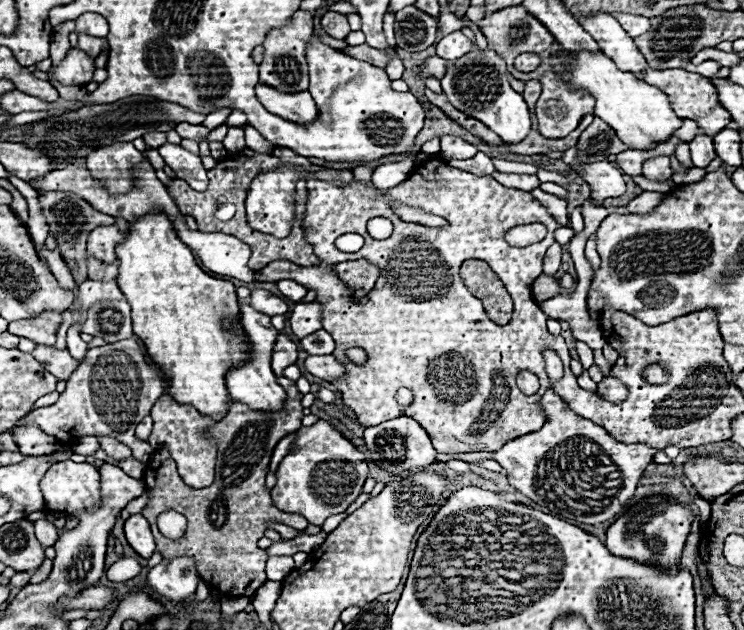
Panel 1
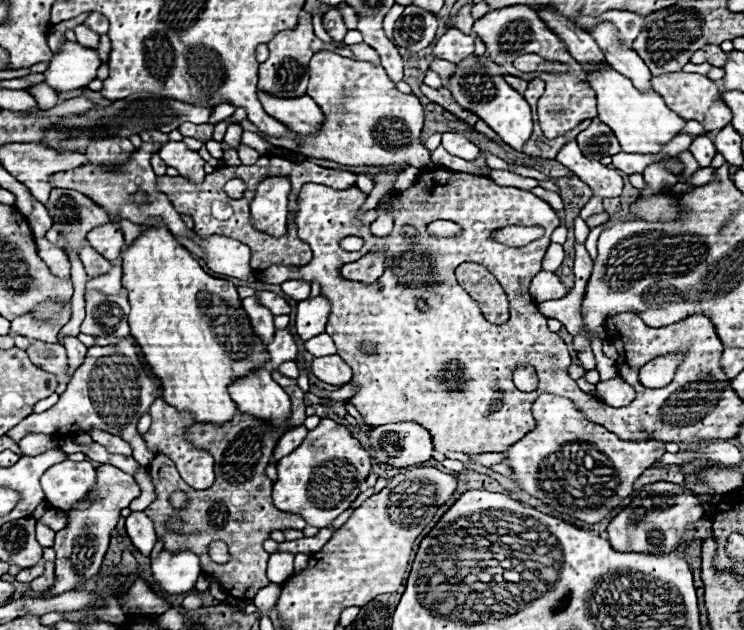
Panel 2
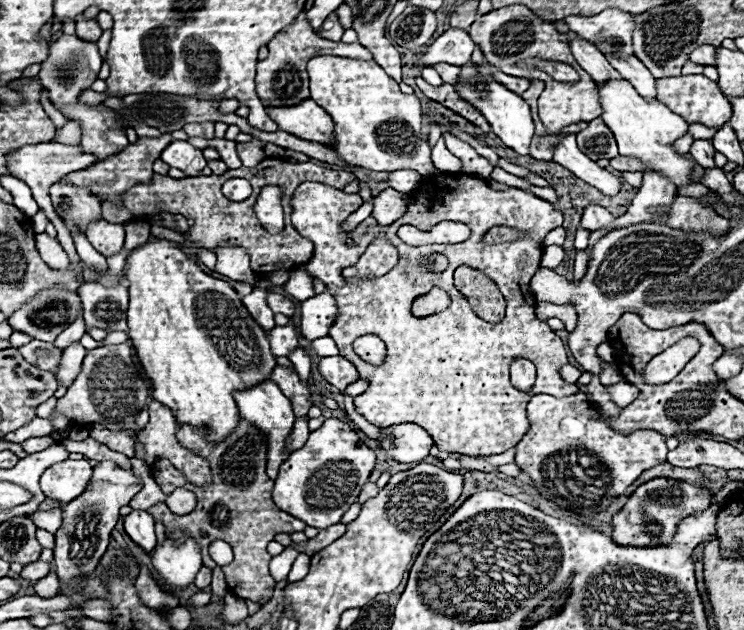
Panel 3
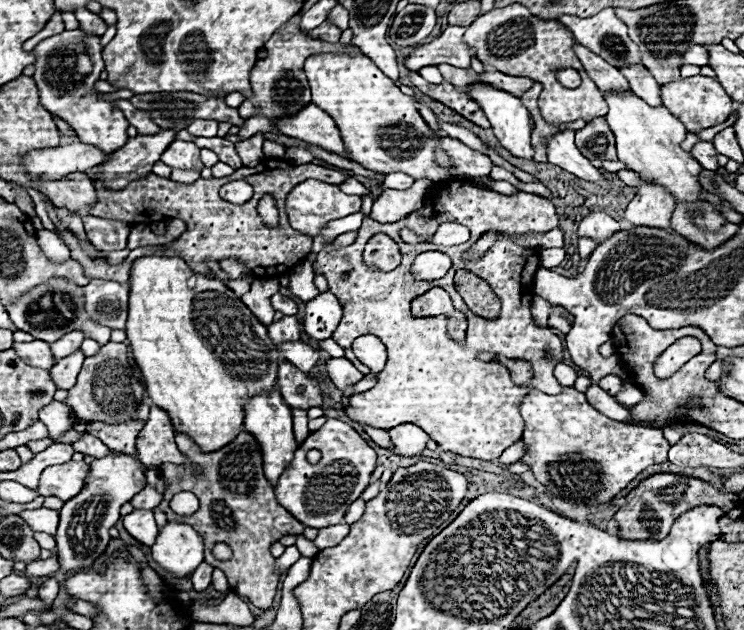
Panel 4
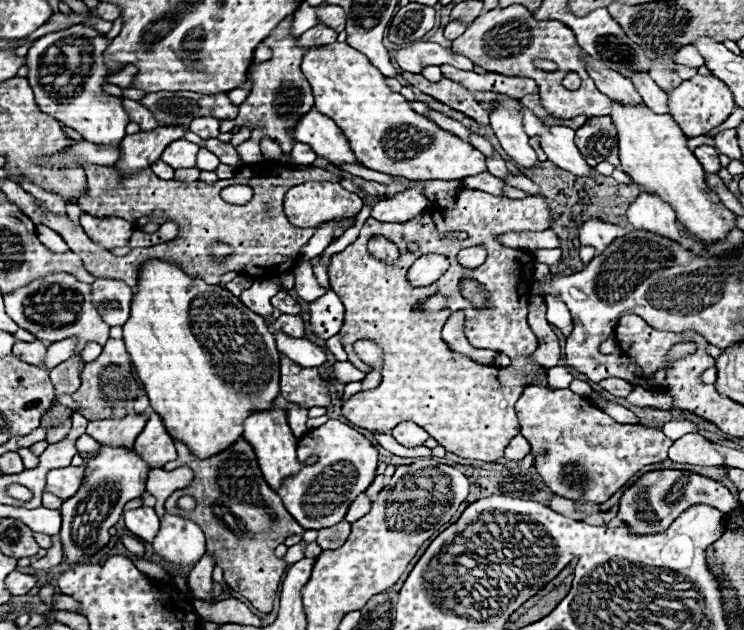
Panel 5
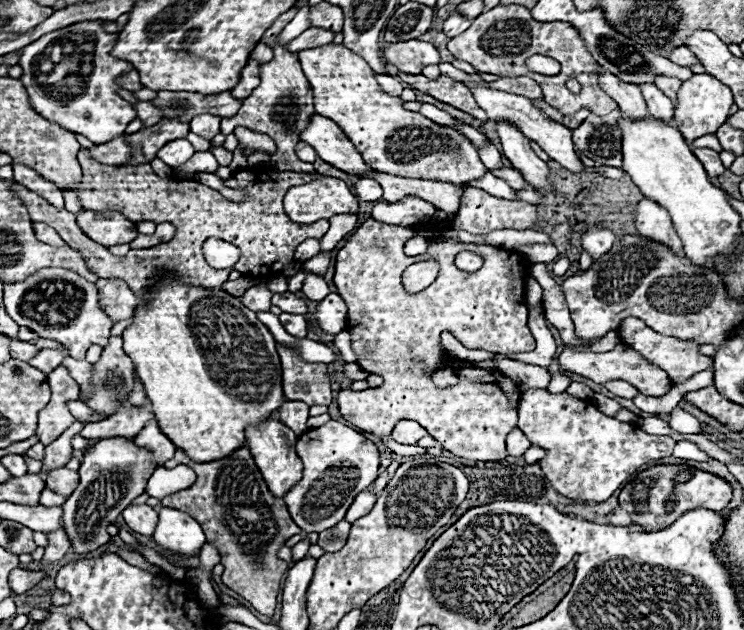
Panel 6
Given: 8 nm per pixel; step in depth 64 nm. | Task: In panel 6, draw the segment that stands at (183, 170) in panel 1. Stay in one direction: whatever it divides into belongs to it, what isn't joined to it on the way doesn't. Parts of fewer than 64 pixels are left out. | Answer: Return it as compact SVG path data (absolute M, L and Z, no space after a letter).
M180 138L180 140L168 142L168 144L158 152L158 158L160 158L162 162L166 162L168 166L178 168L178 166L186 164L186 162L194 156L194 152L196 152L194 146L192 146L188 140Z

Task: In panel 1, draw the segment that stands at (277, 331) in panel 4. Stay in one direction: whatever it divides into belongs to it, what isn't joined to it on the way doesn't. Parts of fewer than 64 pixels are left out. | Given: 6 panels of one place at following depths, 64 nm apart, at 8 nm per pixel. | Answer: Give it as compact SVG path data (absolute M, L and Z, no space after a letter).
M280 334L272 352L272 370L276 376L282 376L282 370L296 362L296 352L296 344L284 334Z

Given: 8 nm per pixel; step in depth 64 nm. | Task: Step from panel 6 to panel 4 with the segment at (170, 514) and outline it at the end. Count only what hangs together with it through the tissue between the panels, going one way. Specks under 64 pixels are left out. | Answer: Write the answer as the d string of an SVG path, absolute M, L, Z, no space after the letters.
M168 522L152 546L154 560L160 568L176 578L188 578L204 562L204 544L188 524Z

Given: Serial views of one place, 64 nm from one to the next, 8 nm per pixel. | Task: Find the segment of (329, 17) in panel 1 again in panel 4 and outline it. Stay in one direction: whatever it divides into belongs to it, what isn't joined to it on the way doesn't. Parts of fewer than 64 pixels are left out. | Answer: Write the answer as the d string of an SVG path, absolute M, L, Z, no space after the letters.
M328 20L324 24L320 24L318 28L310 30L310 36L312 38L320 38L320 40L326 40L326 42L338 42L340 40L340 34L342 34L342 30L338 26L330 24Z

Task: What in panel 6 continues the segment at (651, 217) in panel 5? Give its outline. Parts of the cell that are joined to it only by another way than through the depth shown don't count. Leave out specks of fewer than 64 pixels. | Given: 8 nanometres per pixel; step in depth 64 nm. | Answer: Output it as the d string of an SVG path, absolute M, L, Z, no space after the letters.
M642 198L638 202L634 226L642 236L658 240L658 242L670 246L676 254L682 254L682 242L674 230L668 210L662 208L660 204L654 204L654 200Z

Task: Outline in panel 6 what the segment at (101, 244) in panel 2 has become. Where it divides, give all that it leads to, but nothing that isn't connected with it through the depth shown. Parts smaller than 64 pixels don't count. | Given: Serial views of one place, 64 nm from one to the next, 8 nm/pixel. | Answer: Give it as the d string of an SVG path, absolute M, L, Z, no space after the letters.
M82 210L76 216L76 220L90 240L94 240L106 248L110 248L114 244L128 244L138 234L136 224L126 220L118 212L100 214L100 212L92 212L92 210Z

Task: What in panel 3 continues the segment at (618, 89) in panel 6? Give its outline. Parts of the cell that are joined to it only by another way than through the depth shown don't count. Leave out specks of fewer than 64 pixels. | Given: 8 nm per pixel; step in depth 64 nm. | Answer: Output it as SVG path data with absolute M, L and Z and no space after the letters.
M556 20L554 26L560 32L570 34L570 50L572 50L572 54L578 60L578 64L592 76L594 82L606 82L610 78L620 78L620 74L608 64L606 56L594 44L590 44L588 40L582 40L580 36L572 34L562 20Z

